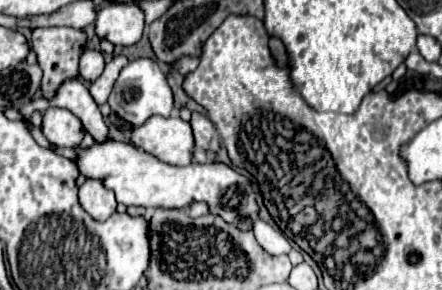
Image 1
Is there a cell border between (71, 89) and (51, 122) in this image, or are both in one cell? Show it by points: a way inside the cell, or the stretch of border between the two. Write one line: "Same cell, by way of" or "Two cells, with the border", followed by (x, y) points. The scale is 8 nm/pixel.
Two cells, with the border (42, 112), (46, 108), (51, 107), (70, 110), (72, 114), (79, 118), (79, 121), (82, 121), (85, 132)

